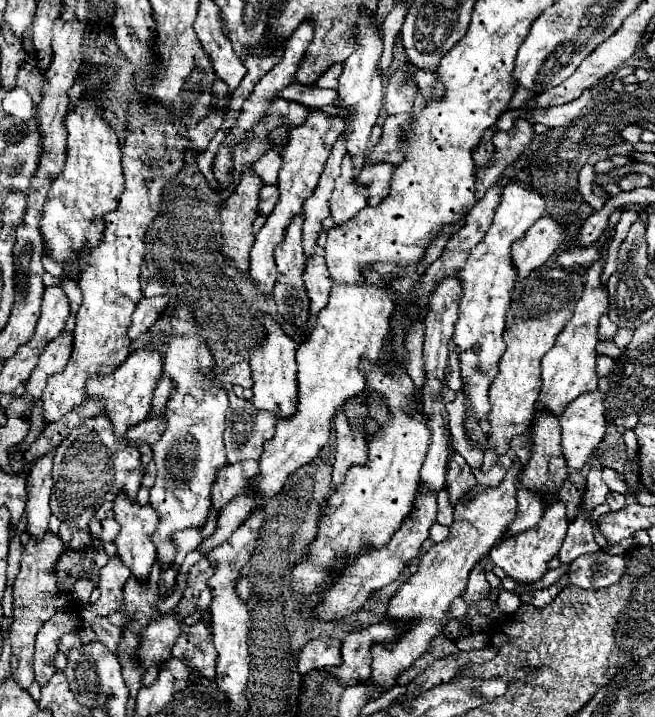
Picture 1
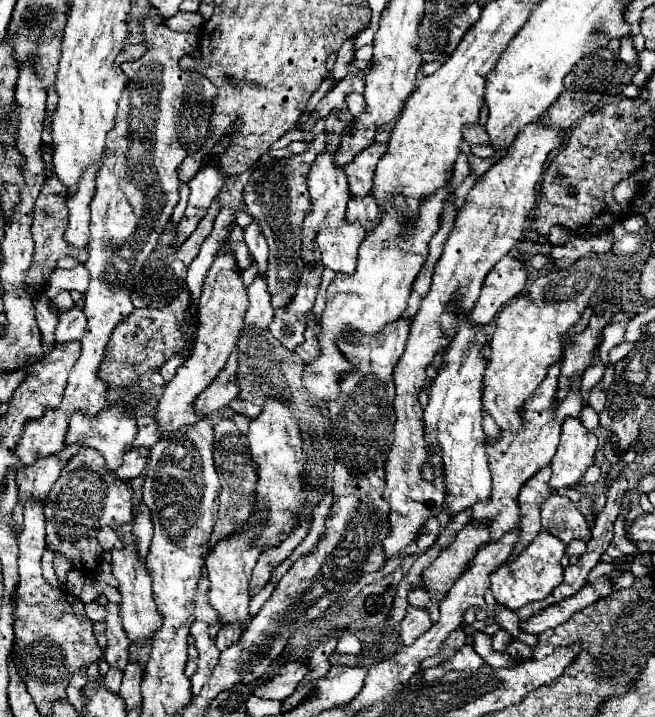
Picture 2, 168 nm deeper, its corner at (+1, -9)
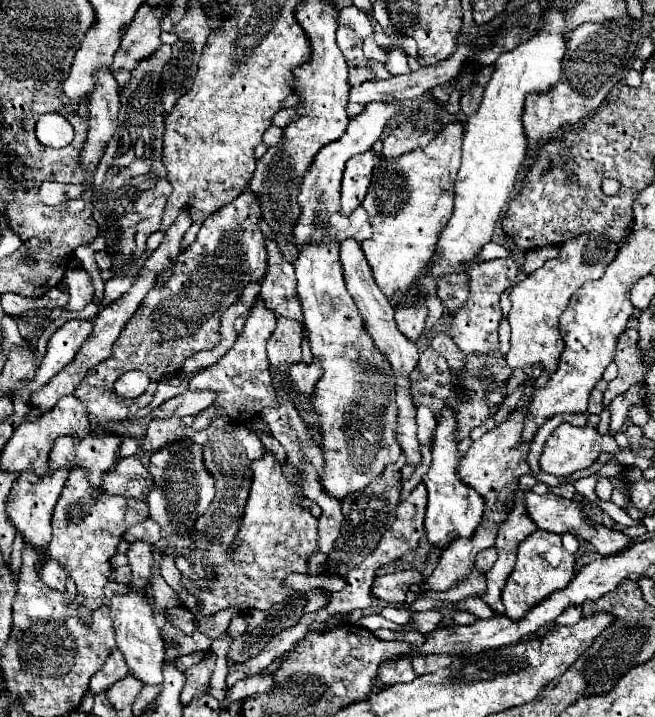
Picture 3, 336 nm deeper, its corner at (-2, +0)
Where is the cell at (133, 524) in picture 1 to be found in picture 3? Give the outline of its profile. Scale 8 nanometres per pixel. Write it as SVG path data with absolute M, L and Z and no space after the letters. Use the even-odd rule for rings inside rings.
M130 583L126 587L128 587L128 593L116 593L110 605L110 615L116 631L116 647L122 651L128 663L128 669L134 677L138 677L146 685L158 685L162 683L164 639L154 619L154 605L150 601L152 597L142 589L134 589Z

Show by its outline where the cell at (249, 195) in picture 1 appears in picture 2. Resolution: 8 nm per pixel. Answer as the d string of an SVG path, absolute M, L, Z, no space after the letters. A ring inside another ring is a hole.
M219 252L211 270L207 272L203 292L199 298L199 324L197 324L197 340L195 350L187 362L177 368L175 378L165 386L165 392L159 400L155 420L161 430L161 438L179 430L181 426L189 426L199 422L199 416L193 410L195 398L217 378L219 370L225 366L227 356L237 344L239 332L243 330L243 316L247 310L247 292L241 280L239 270L235 270L235 258L231 252Z

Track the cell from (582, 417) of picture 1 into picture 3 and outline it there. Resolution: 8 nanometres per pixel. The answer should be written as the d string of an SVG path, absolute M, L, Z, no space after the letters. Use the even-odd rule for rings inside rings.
M562 423L560 427L554 429L550 439L546 441L542 457L540 457L540 467L542 467L544 473L552 473L552 475L564 477L564 475L570 475L570 473L574 473L578 469L590 467L602 451L608 451L609 454L614 455L620 451L620 448L616 445L614 439L608 439L606 435L600 435L598 429L592 427L592 425L574 427L570 423Z

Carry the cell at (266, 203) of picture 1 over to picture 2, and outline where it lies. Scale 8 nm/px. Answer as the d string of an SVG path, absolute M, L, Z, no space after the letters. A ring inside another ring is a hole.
M255 220L251 222L251 226L245 228L245 242L249 246L249 252L255 260L255 264L257 264L257 274L261 278L267 278L267 254L269 254L269 250L267 250L267 242L259 230L259 224Z

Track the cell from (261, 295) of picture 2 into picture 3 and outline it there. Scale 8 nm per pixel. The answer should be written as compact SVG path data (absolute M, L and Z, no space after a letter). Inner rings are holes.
M256 297L250 307L250 315L246 317L244 329L238 335L234 347L218 363L202 369L188 381L188 389L218 391L214 405L210 405L202 413L198 413L198 417L194 419L194 423L192 423L194 431L206 429L208 421L218 415L228 415L236 423L246 423L246 421L258 417L258 413L264 407L278 407L278 397L272 391L274 387L272 387L272 377L268 373L268 357L266 357L266 341L270 339L274 325L276 325L274 313L270 313L270 309L266 309L266 305L262 305L262 299Z

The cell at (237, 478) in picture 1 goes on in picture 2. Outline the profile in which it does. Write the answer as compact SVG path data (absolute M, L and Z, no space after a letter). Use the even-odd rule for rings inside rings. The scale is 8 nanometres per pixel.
M251 512L251 518L247 522L247 534L239 534L239 538L227 538L227 542L219 542L215 550L209 552L205 558L205 566L209 570L209 602L221 616L221 622L249 622L249 580L251 570L257 564L257 558L263 550L255 550L251 546L251 538L255 538L255 512Z

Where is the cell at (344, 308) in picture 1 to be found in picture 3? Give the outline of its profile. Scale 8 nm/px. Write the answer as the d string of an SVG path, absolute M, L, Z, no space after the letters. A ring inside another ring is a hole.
M448 123L430 145L396 159L382 159L374 167L372 183L362 203L370 213L374 233L360 245L376 277L376 285L388 299L406 291L434 255L438 233L446 227L454 207L454 177L460 165L460 145L462 125Z

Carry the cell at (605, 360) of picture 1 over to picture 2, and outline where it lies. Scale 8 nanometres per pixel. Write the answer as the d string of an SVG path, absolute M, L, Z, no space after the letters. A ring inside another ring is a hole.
M599 386L593 388L593 392L591 392L591 396L589 396L589 406L591 406L597 414L605 408L605 392L603 392Z

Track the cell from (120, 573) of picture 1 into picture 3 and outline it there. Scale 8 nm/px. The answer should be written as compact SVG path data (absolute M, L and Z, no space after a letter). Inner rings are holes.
M114 649L106 661L106 665L90 679L90 689L92 693L100 693L106 691L112 683L116 683L118 679L122 679L128 673L126 669L126 661L122 661L122 655Z

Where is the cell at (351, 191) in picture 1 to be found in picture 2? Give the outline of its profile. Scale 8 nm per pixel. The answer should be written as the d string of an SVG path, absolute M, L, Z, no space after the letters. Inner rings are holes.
M343 222L343 226L335 230L323 228L317 236L323 266L337 274L353 274L357 266L357 248L365 236L367 232L357 222Z

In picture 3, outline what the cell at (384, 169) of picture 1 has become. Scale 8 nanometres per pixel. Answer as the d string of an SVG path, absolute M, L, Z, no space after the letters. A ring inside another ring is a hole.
M362 205L348 215L342 215L342 211L334 213L332 219L328 221L328 225L330 225L330 229L328 229L330 235L334 235L338 241L342 241L346 237L354 237L358 241L364 241L372 233L370 219L368 219L366 209Z

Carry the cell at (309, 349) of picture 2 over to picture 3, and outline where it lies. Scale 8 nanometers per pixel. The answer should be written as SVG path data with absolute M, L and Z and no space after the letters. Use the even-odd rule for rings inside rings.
M312 357L310 363L300 361L298 365L292 365L292 367L290 367L290 373L292 373L292 379L294 379L296 389L298 389L300 393L312 395L314 385L316 385L316 381L318 381L320 375L322 375L322 365L318 365L318 359Z

